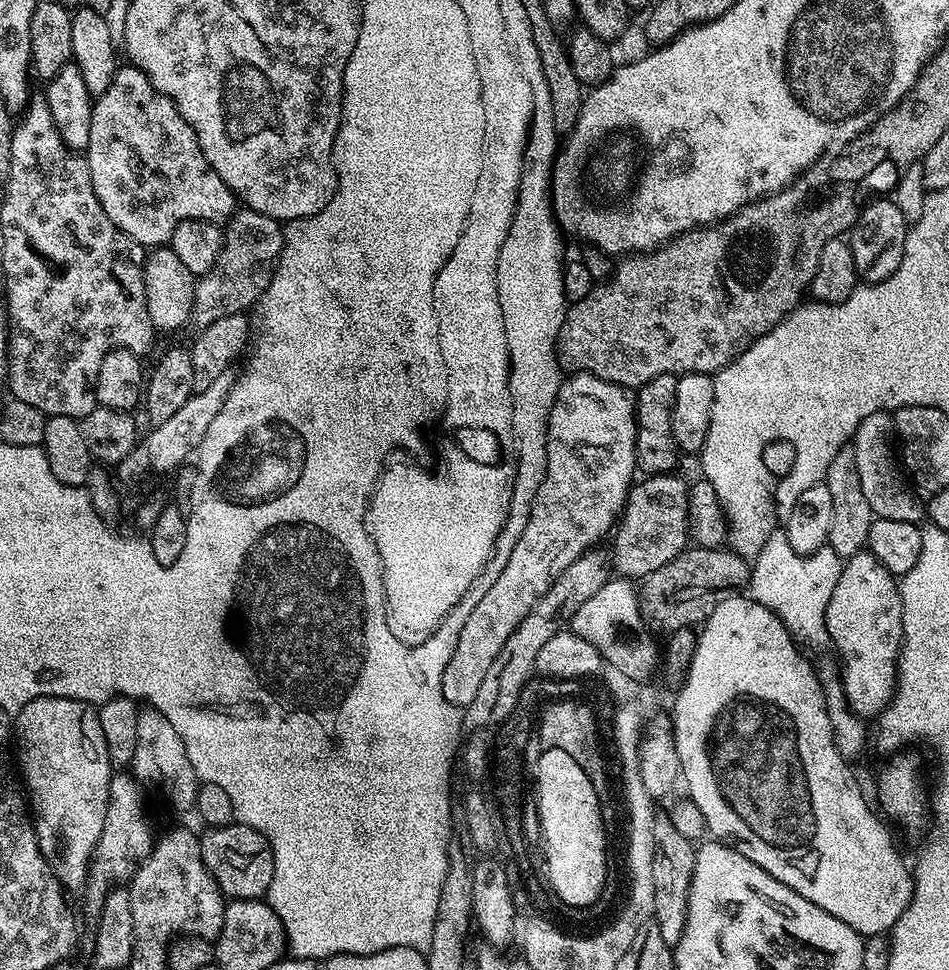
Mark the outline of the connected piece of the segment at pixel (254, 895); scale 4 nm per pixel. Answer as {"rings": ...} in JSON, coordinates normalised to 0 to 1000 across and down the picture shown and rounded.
{"rings":[[[246,847],[222,855],[224,878],[218,879],[219,894],[230,905],[232,919],[244,928],[273,928],[281,925],[289,905],[289,880],[278,859],[263,852]]]}

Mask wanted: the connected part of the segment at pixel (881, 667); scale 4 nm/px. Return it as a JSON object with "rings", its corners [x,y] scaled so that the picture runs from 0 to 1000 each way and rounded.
{"rings":[[[907,567],[893,574],[888,578],[886,594],[883,602],[870,625],[869,646],[876,660],[876,667],[885,675],[889,684],[887,700],[889,703],[889,719],[894,721],[894,728],[902,735],[903,739],[926,739],[927,735],[936,729],[936,723],[940,721],[942,701],[942,684],[946,676],[946,655],[948,651],[948,607],[945,595],[935,590],[921,575],[921,571],[914,567]]]}

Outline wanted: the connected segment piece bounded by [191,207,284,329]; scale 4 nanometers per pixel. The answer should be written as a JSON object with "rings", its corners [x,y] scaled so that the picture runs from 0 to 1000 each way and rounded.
{"rings":[[[254,213],[246,219],[235,240],[236,253],[227,274],[207,289],[201,333],[207,334],[208,339],[221,336],[221,332],[230,332],[230,328],[238,328],[238,324],[260,323],[287,290],[299,253],[296,228],[269,219],[267,214]]]}

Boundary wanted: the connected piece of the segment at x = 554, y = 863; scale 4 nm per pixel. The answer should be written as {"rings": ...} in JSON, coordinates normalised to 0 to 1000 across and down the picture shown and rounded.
{"rings":[[[575,771],[568,777],[570,779],[565,784],[565,833],[569,836],[569,858],[573,861],[576,910],[592,931],[603,936],[617,936],[635,922],[636,906],[641,903],[641,866],[636,863],[639,846],[632,838],[630,819],[626,819],[626,810],[622,802],[617,802],[617,794],[613,794],[596,773]]]}

